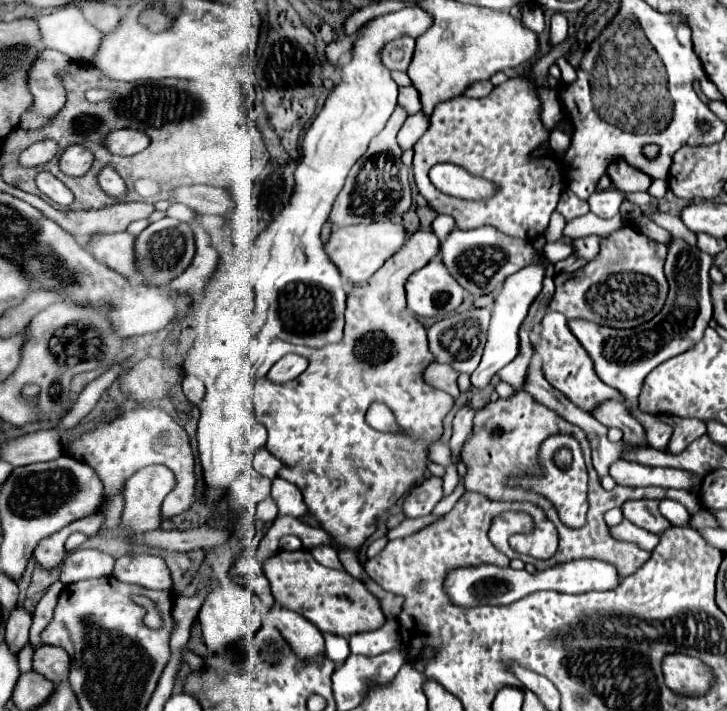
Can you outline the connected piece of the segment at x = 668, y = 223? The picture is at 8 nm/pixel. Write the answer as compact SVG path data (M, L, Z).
M656 207L654 213L648 215L648 217L650 217L656 225L668 229L668 231L672 233L674 239L682 239L682 241L686 241L686 243L690 243L690 245L696 243L696 235L694 235L694 233L692 233L692 231L690 231L682 221L680 221L680 217L670 215L670 213L662 213L660 207Z

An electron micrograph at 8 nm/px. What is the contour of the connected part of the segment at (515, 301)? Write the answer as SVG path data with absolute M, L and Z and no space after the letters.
M544 235L539 236L532 241L533 247L538 251L542 264L528 265L524 269L520 269L518 273L514 273L512 277L508 277L508 281L504 281L502 291L496 295L494 305L492 305L492 321L488 327L488 341L484 347L484 355L482 361L476 369L476 373L472 373L472 385L476 389L484 389L488 385L488 381L492 379L492 375L496 375L498 369L502 369L504 365L508 365L516 355L518 355L518 327L524 321L528 307L532 305L532 301L536 299L536 295L542 291L542 279L545 278L545 265L549 261L544 257L543 247L546 244Z

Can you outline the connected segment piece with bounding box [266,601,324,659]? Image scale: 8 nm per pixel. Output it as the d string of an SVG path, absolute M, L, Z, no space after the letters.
M274 601L274 605L266 611L266 619L270 619L278 627L278 631L284 635L298 657L308 659L324 653L324 639L316 625L304 621L304 617L300 617L298 613L284 609L278 601Z

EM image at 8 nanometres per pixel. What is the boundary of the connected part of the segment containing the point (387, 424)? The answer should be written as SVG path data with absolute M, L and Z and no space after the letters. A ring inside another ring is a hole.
M372 403L368 413L366 413L366 421L376 431L382 431L382 433L400 433L400 427L396 425L394 413L384 403Z

